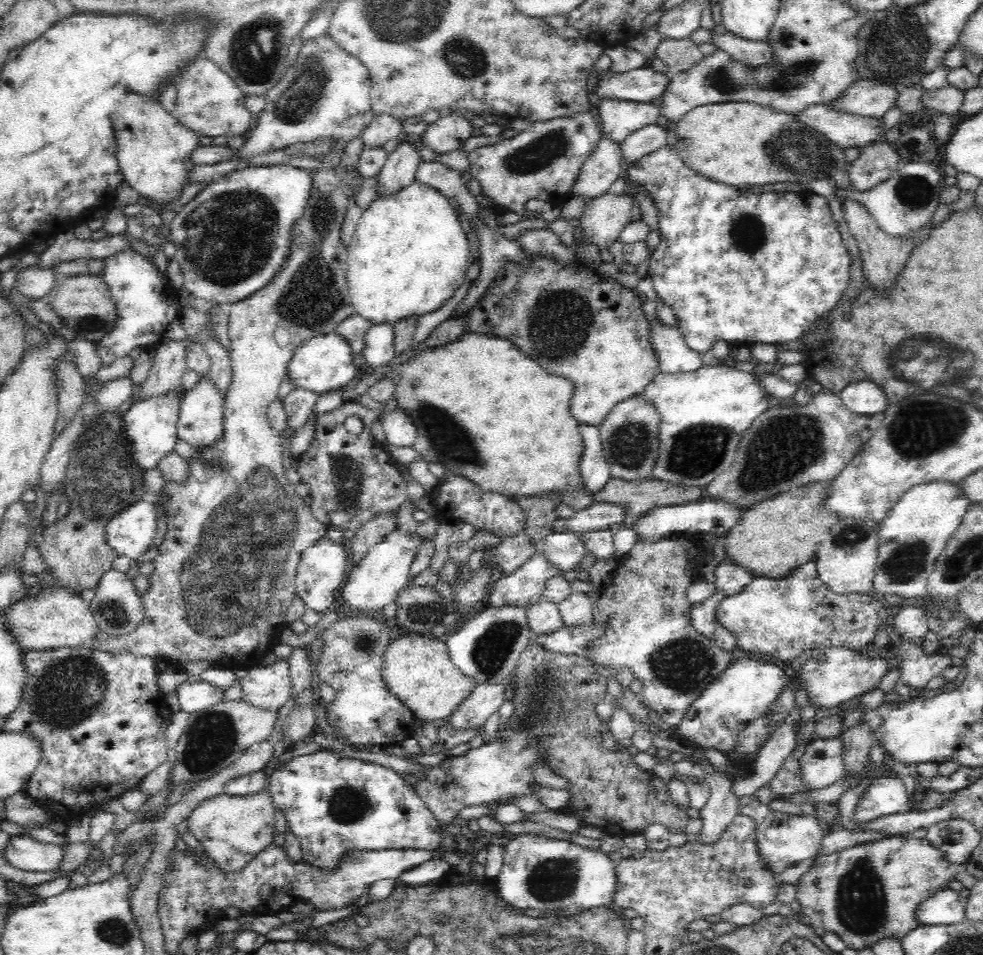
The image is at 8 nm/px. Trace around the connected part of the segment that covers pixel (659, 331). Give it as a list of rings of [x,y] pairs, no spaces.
[[[660,319],[649,324],[652,325],[652,345],[657,352],[660,373],[688,373],[703,366],[702,356],[690,350],[678,328],[666,325]]]

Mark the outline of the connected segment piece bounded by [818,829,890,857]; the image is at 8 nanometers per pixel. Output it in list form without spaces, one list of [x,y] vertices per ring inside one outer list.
[[[842,829],[839,832],[827,831],[822,840],[822,846],[820,846],[820,853],[822,854],[818,854],[818,857],[829,856],[858,844],[867,844],[868,842],[882,840],[882,838],[888,838],[889,836],[886,833],[882,833],[881,830],[851,831]]]

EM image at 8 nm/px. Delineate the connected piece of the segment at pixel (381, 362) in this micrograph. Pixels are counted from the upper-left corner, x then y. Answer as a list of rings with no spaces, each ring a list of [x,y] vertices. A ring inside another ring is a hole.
[[[372,325],[364,339],[364,367],[376,372],[386,367],[392,360],[397,360],[394,346],[394,325]]]

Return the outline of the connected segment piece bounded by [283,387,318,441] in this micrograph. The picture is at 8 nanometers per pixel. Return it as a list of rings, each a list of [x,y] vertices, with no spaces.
[[[294,388],[283,400],[283,407],[288,417],[288,430],[284,434],[283,440],[293,438],[293,434],[306,424],[311,412],[313,412],[318,395],[312,391]]]

